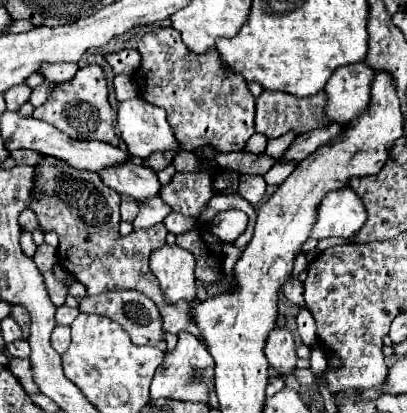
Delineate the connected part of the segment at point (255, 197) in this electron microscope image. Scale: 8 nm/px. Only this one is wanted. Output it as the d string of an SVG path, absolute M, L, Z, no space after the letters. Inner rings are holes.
M241 174L239 176L239 196L243 196L247 202L251 204L257 204L263 200L265 196L265 180L263 176L247 176L247 174Z

